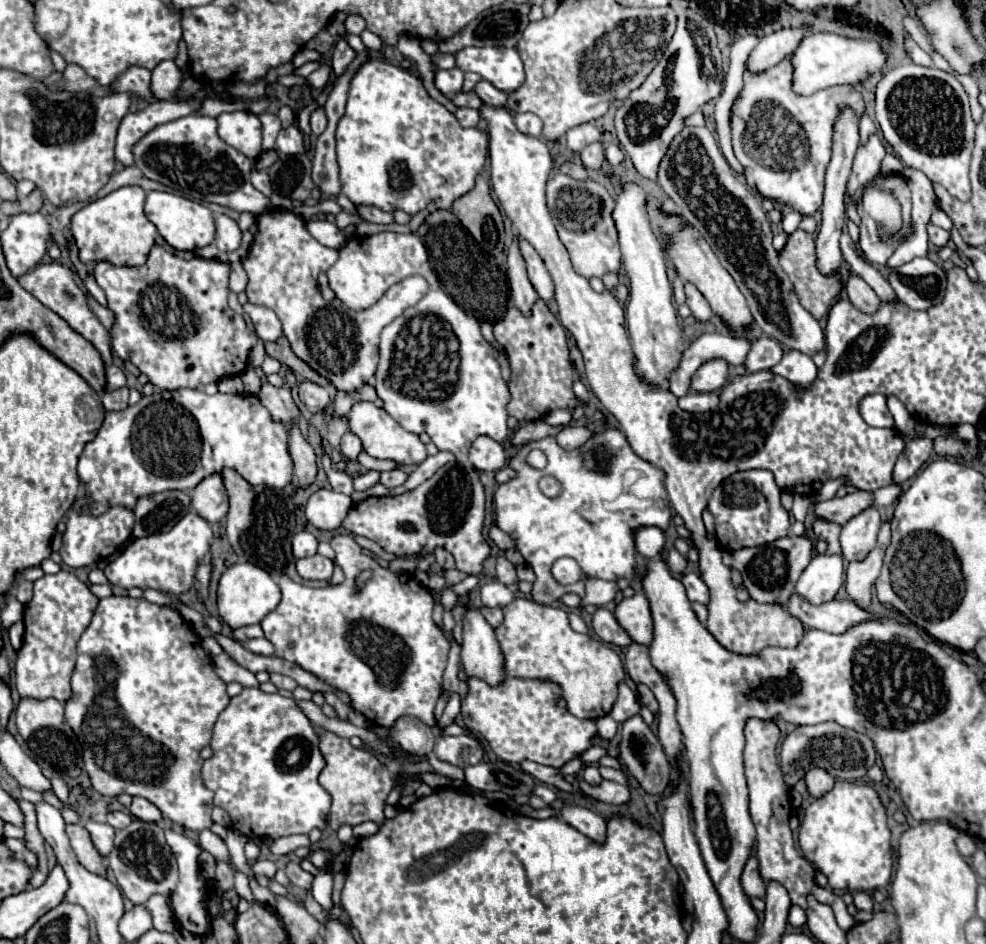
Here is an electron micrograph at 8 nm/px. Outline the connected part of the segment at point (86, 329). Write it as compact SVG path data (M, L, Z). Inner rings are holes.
M52 260L48 264L38 264L36 268L32 268L30 272L26 272L24 276L18 278L18 284L28 290L34 298L38 298L46 308L50 308L52 312L56 312L60 318L64 318L68 322L68 326L72 330L76 330L78 334L82 334L88 342L92 342L92 346L100 352L102 360L104 360L104 366L110 366L112 364L112 348L110 348L110 336L108 336L108 330L102 326L102 322L98 320L98 316L88 308L86 304L86 298L84 298L84 292L78 288L76 280L74 280L74 272Z

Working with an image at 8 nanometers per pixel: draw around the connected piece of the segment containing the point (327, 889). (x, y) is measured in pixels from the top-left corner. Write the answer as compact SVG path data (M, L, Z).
M324 868L320 870L316 876L314 876L314 884L312 884L312 894L314 898L324 906L324 908L332 908L332 872L330 868Z

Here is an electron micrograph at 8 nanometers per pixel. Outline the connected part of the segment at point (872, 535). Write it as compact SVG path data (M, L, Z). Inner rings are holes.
M874 506L856 514L848 524L842 526L840 544L846 560L862 560L874 546L880 530L880 514Z

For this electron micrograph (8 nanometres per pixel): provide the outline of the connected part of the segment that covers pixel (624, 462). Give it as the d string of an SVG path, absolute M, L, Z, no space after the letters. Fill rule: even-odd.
M610 428L600 434L594 434L584 446L572 452L560 448L554 438L530 442L510 458L510 466L516 470L516 478L506 484L500 484L494 494L496 526L516 540L516 548L520 542L520 554L536 572L536 582L532 590L534 602L550 604L566 592L584 596L582 580L570 586L560 586L552 578L550 566L562 556L574 558L588 578L616 580L622 576L626 580L632 580L636 568L636 548L632 540L632 530L638 526L660 526L666 530L670 522L664 474L634 454L626 436L620 430ZM534 448L540 448L548 454L548 466L544 470L536 470L526 462L530 450ZM626 470L636 470L648 476L648 492L652 496L648 496L650 502L644 510L612 510L610 506L606 506L624 492ZM544 474L554 476L562 484L560 496L548 498L542 494L542 490L538 488L538 480Z

